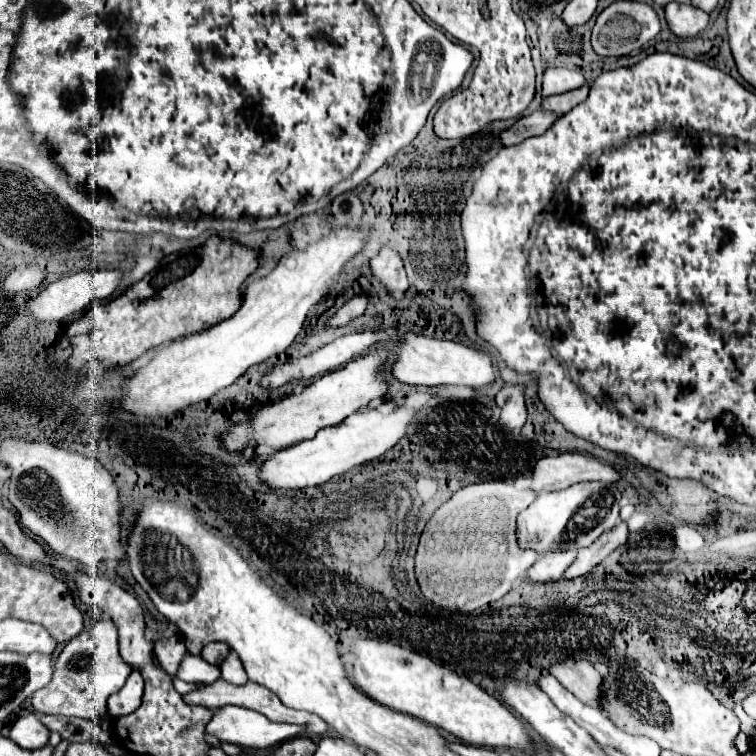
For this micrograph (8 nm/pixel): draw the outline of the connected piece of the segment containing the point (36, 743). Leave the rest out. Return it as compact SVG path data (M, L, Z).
M37 715L19 717L11 729L11 739L23 749L41 749L49 741L49 729L39 721Z

